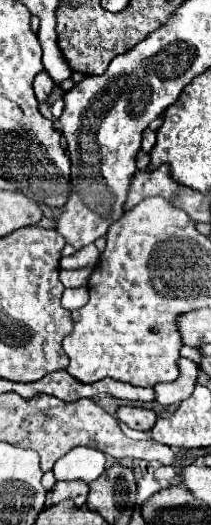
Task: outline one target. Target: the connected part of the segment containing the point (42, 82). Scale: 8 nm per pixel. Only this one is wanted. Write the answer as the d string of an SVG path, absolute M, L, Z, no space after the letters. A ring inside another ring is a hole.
M41 71L41 73L35 77L33 87L35 87L35 97L37 97L37 101L39 101L39 103L45 103L47 97L49 97L49 93L51 93L51 89L53 89L53 81L51 81L51 77L47 75L47 71Z

